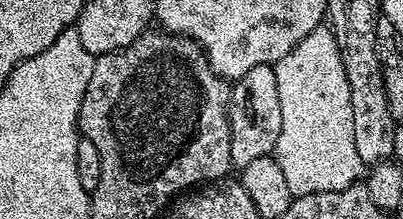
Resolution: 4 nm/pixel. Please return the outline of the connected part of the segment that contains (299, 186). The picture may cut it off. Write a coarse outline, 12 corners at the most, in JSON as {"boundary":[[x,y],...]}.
{"boundary":[[320,24],[274,63],[292,196],[356,185],[353,104]]}

